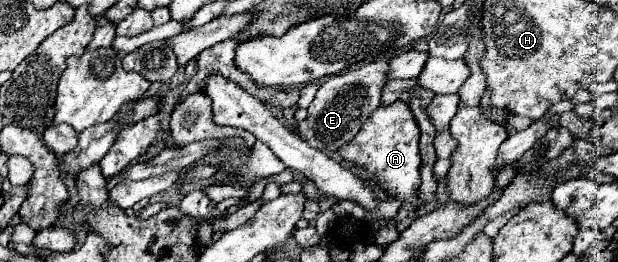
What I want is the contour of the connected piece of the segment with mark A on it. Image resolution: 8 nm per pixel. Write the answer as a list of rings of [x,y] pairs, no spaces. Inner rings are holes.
[[[394,102],[386,108],[376,108],[376,112],[372,112],[372,116],[368,118],[368,124],[364,124],[364,128],[360,130],[360,136],[356,136],[356,140],[352,140],[352,144],[344,144],[344,148],[338,150],[338,154],[344,162],[350,162],[350,164],[370,172],[370,176],[380,184],[380,188],[386,190],[390,196],[394,196],[400,202],[398,216],[394,216],[398,232],[406,230],[412,224],[412,220],[416,218],[416,212],[420,208],[418,140],[420,140],[420,130],[412,116],[412,110],[406,106],[406,102]]]

